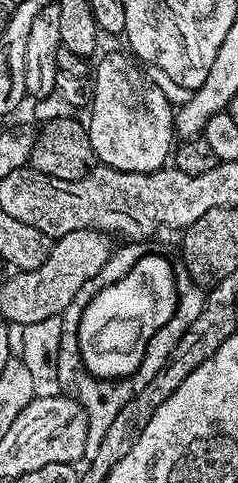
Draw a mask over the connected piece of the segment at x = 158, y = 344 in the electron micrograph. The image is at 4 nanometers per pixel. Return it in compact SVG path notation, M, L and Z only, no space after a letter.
M190 278L188 281L182 281L182 285L178 285L178 293L182 293L182 309L176 309L178 311L178 317L173 317L174 321L168 320L170 325L164 325L166 329L160 327L162 333L156 331L158 337L152 335L151 339L154 341L154 345L147 345L146 354L143 357L143 362L140 363L139 369L135 375L133 375L132 380L123 379L119 380L114 390L111 391L111 387L105 380L98 380L95 377L90 376L80 365L76 369L70 369L70 321L76 322L74 319L74 305L68 303L68 307L64 307L64 311L61 313L62 322L60 323L61 332L60 332L60 347L59 347L59 358L57 360L57 374L59 375L61 392L67 397L71 397L76 403L80 403L80 407L84 407L84 411L88 415L88 439L86 440L86 457L92 458L96 455L96 451L100 451L100 439L104 439L104 431L108 431L108 427L116 419L116 415L120 415L120 407L122 406L123 401L130 400L135 393L138 393L142 390L143 385L147 385L151 381L152 377L150 373L154 373L154 365L158 365L158 361L162 361L162 353L166 353L166 349L174 349L176 343L174 337L178 337L178 333L184 335L184 331L188 331L188 327L192 327L192 323L196 323L196 319L200 315L202 310L202 303L204 300L204 289L203 286L195 285L194 281Z

